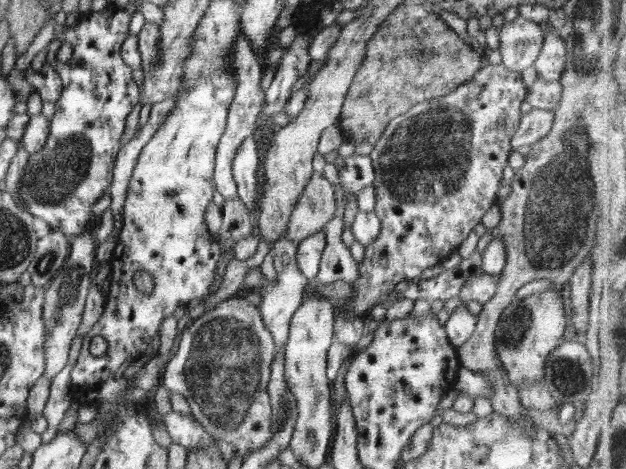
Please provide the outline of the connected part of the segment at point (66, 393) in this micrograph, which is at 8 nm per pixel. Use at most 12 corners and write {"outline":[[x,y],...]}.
{"outline":[[84,337],[73,338],[66,365],[52,380],[43,409],[47,431],[42,444],[55,438],[73,399],[71,371]]}

